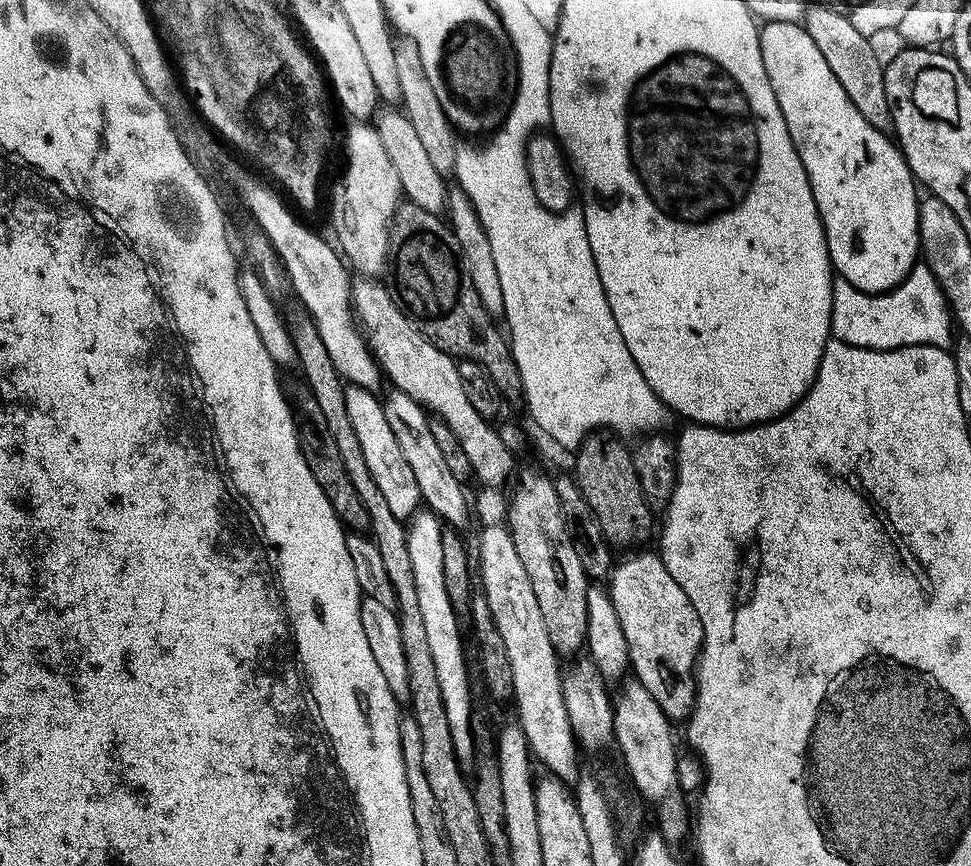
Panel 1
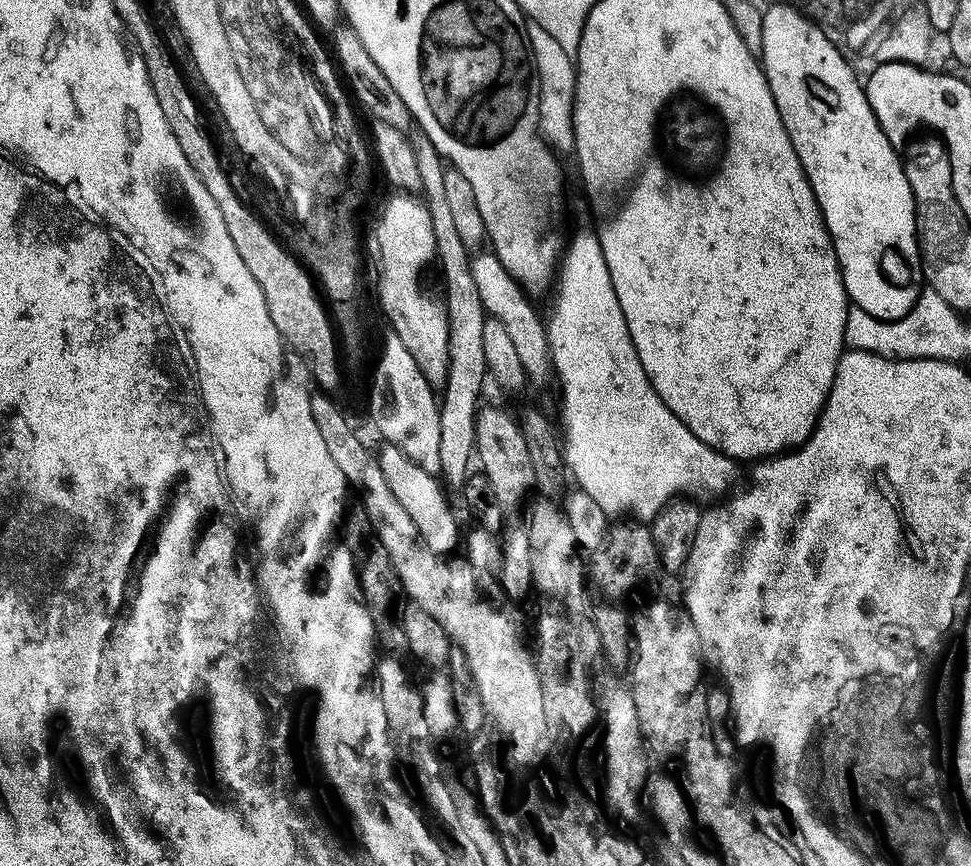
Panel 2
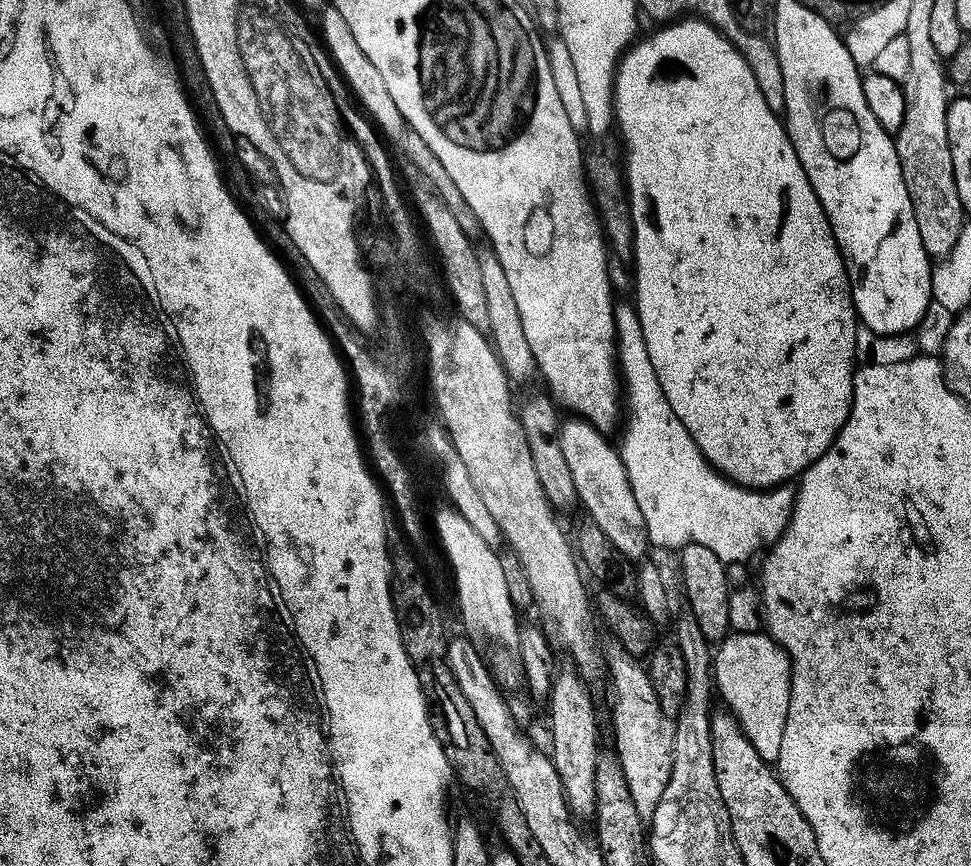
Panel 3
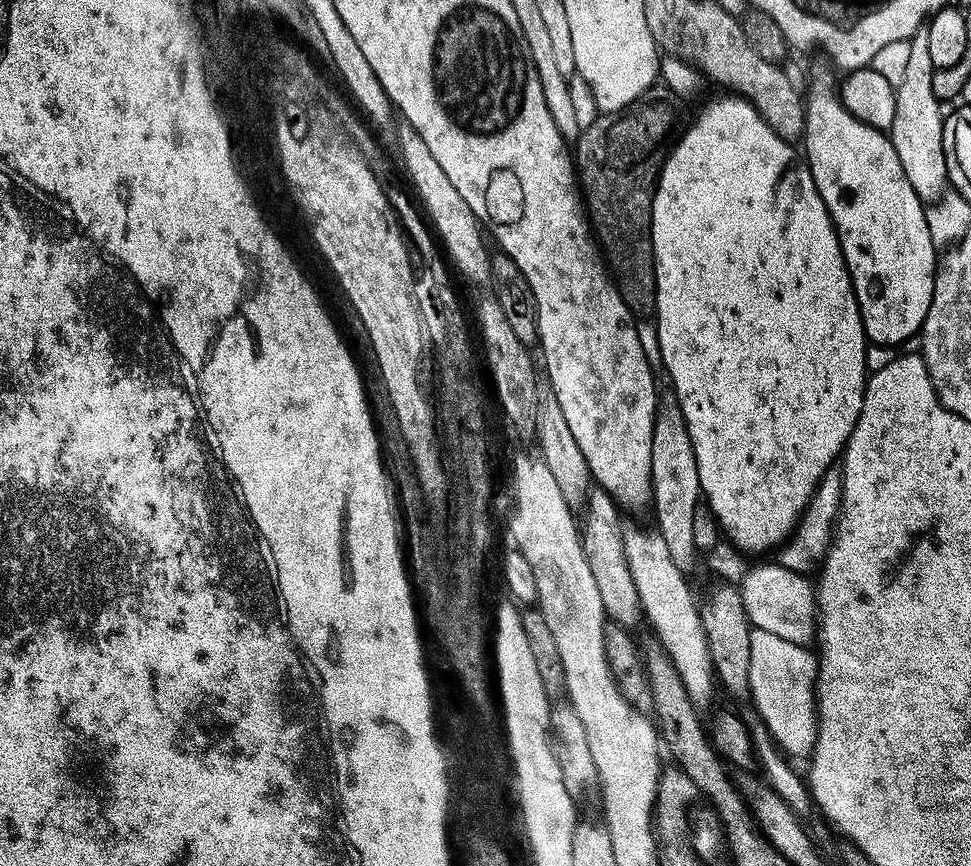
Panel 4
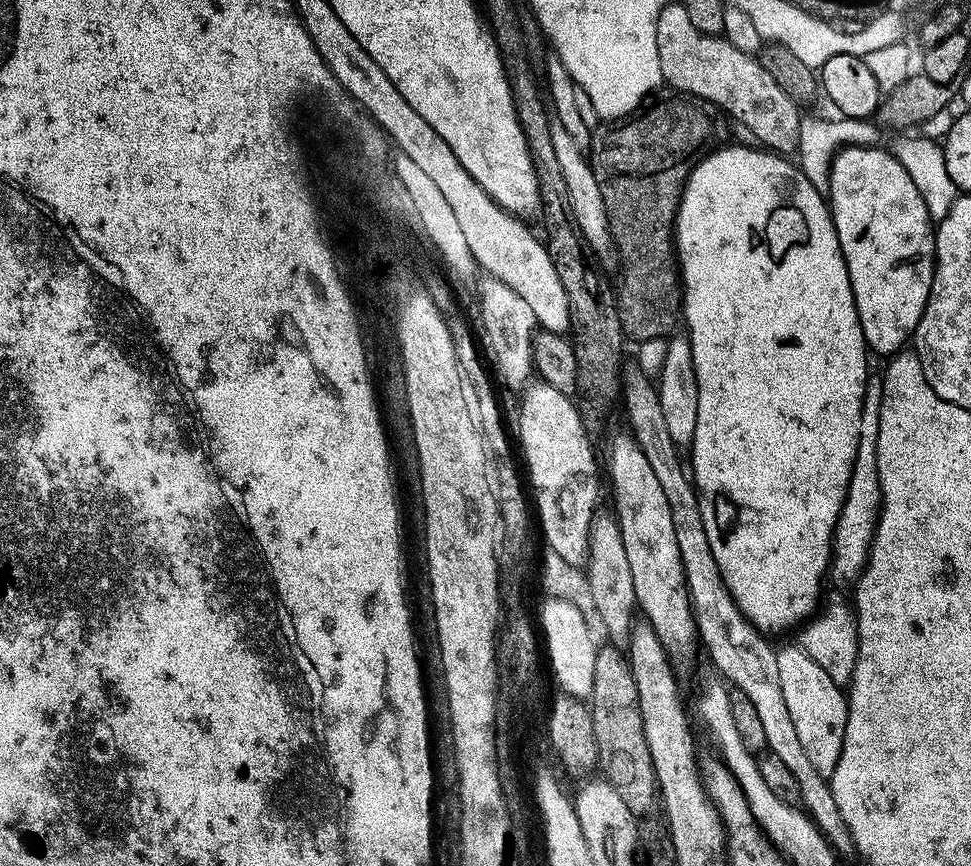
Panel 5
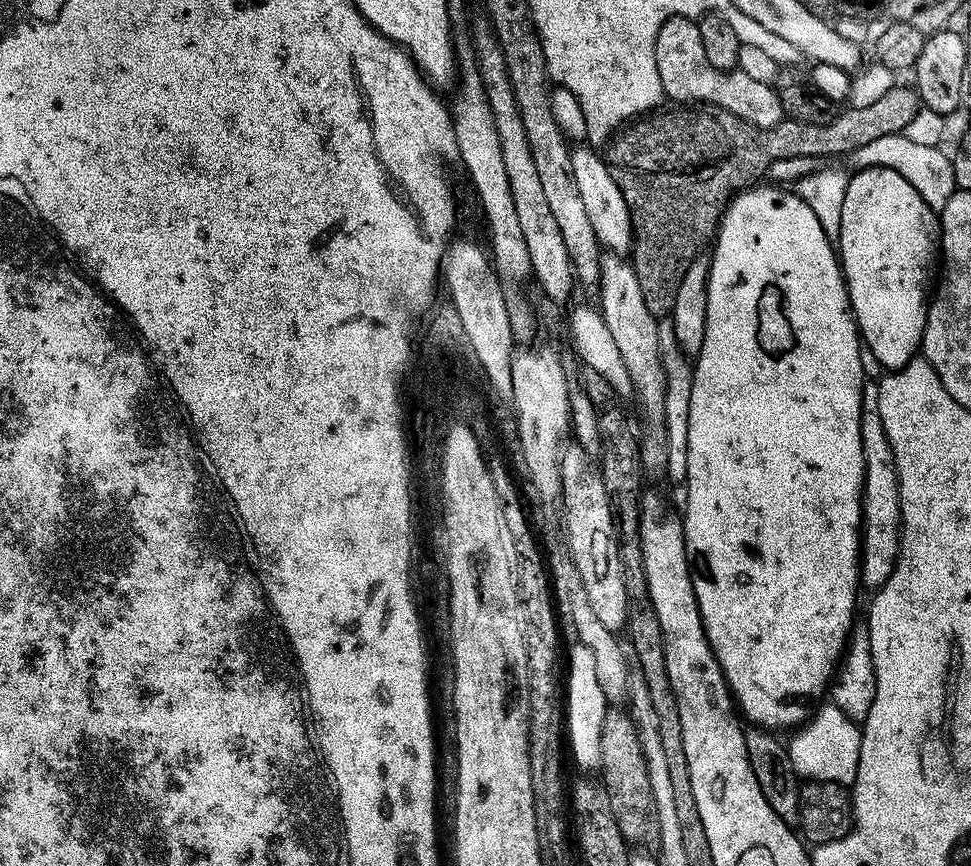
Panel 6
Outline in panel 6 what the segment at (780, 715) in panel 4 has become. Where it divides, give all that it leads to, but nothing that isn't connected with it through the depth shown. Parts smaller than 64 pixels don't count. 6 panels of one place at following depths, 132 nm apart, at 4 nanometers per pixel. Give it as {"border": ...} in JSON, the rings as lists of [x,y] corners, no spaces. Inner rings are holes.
{"border":[[[824,703],[811,713],[807,722],[791,733],[792,741],[789,739],[786,744],[788,757],[797,777],[805,781],[816,780],[848,786],[856,779],[858,770],[861,725],[848,718],[833,703]]]}

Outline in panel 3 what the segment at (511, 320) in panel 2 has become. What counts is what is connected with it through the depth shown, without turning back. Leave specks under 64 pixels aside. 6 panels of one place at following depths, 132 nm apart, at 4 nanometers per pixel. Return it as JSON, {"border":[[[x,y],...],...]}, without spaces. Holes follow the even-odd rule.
{"border":[[[579,418],[568,419],[572,420],[563,421],[560,424],[560,445],[562,454],[566,454],[566,466],[570,466],[570,476],[574,478],[576,497],[582,508],[584,504],[585,510],[588,511],[587,519],[600,527],[602,534],[606,534],[606,538],[610,538],[610,542],[614,542],[614,546],[618,546],[618,550],[623,556],[627,556],[633,562],[639,561],[645,555],[643,552],[649,551],[650,548],[648,532],[644,528],[642,510],[638,510],[638,502],[634,498],[634,490],[628,481],[620,453],[613,445],[612,448],[608,445],[609,437],[605,433],[599,432],[588,421]]]}

